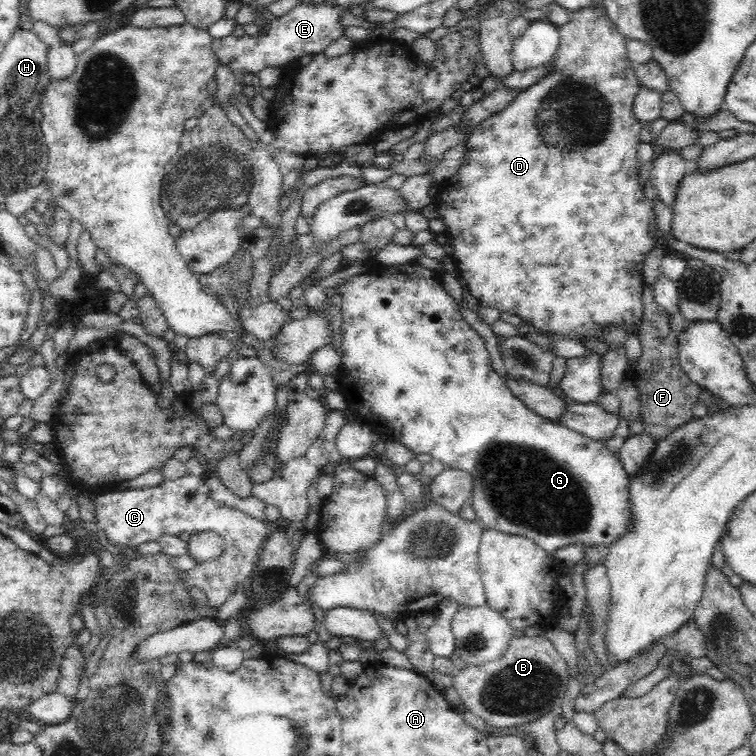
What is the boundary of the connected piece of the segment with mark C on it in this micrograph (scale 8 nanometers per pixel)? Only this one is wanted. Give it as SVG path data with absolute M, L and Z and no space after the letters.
M187 470L184 476L175 480L166 480L155 486L126 489L115 493L98 494L94 500L96 522L105 537L105 542L113 548L124 545L136 547L137 550L160 550L156 542L157 536L170 534L178 536L181 532L198 533L212 531L219 534L227 544L226 553L208 562L198 564L188 554L172 556L176 558L176 566L184 566L186 582L196 586L208 595L210 605L221 605L235 591L236 586L246 585L255 567L260 548L267 538L264 520L250 516L231 506L219 504L209 496L205 483L206 474L193 475Z

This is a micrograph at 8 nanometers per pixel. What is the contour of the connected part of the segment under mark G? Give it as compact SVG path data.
M417 260L400 265L372 265L362 269L356 276L346 278L343 284L335 287L336 294L342 295L340 313L342 313L341 362L337 376L341 384L347 408L354 411L370 428L387 440L401 442L417 454L430 454L433 459L444 463L446 469L463 470L473 477L473 491L470 502L473 504L476 517L485 528L492 528L506 534L526 536L549 553L572 544L592 546L606 551L622 534L632 526L632 502L628 491L629 474L624 470L620 459L610 451L604 441L590 440L582 434L569 430L566 426L553 423L530 410L492 368L490 355L484 339L464 321L456 300L449 296L440 283L436 271L422 266Z

